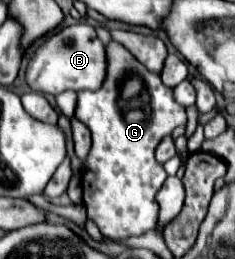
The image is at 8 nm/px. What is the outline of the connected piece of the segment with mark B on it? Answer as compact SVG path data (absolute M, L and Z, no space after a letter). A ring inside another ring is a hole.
M73 24L45 36L41 46L33 52L27 66L27 84L43 94L61 94L65 90L97 90L105 82L107 56L105 46L89 24Z

